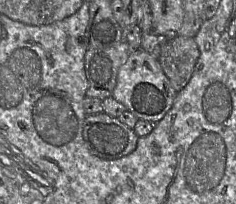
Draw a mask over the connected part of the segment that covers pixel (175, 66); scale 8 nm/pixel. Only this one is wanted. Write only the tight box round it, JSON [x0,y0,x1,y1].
[157,35,199,93]

